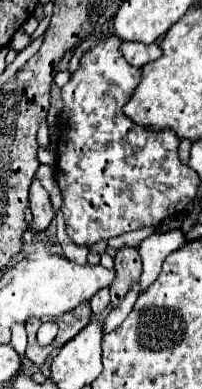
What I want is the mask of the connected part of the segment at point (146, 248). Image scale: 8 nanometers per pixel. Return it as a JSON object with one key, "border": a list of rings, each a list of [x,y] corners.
{"border":[[[170,230],[166,234],[152,234],[150,238],[146,238],[140,244],[140,256],[144,262],[144,272],[140,276],[140,292],[144,292],[158,278],[164,258],[172,250],[176,250],[184,244],[186,244],[186,240],[184,240],[182,230]]]}

